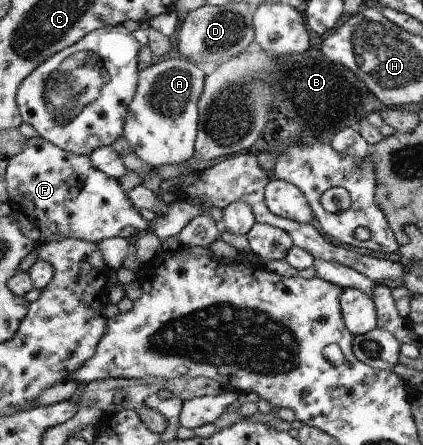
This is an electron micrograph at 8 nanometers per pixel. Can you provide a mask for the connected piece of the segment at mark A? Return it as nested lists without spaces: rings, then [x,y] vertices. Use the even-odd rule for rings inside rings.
[[[184,57],[162,59],[139,72],[137,89],[125,116],[123,136],[146,166],[178,164],[193,156],[199,127],[197,104],[204,83],[204,72]]]

